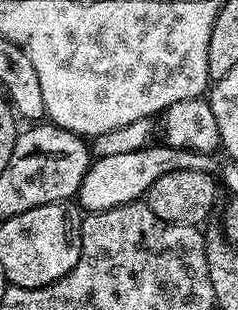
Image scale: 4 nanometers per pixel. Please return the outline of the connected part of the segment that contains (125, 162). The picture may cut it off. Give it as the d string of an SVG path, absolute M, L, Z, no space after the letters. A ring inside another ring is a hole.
M165 142L151 143L132 154L100 156L91 163L84 176L84 182L80 182L76 200L87 213L103 212L116 206L133 204L145 197L150 191L152 182L156 182L156 178L164 178L164 174L172 174L172 170L200 170L213 173L214 159L215 157L209 152L173 148Z

